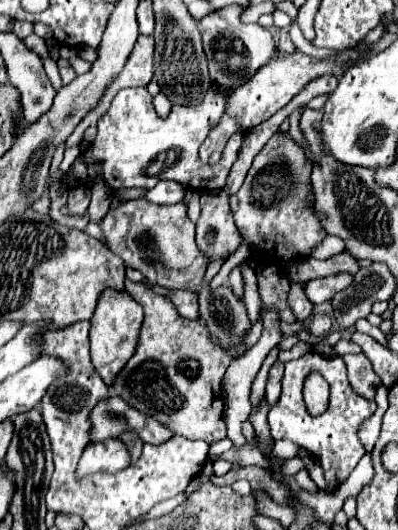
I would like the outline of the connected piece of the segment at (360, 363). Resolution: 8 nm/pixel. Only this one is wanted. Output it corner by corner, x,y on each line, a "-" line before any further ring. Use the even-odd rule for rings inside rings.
366,354
358,356
344,356
344,364
348,370
348,382
354,392
360,396
374,396
376,388
382,384
380,376
374,372
372,362
368,360

